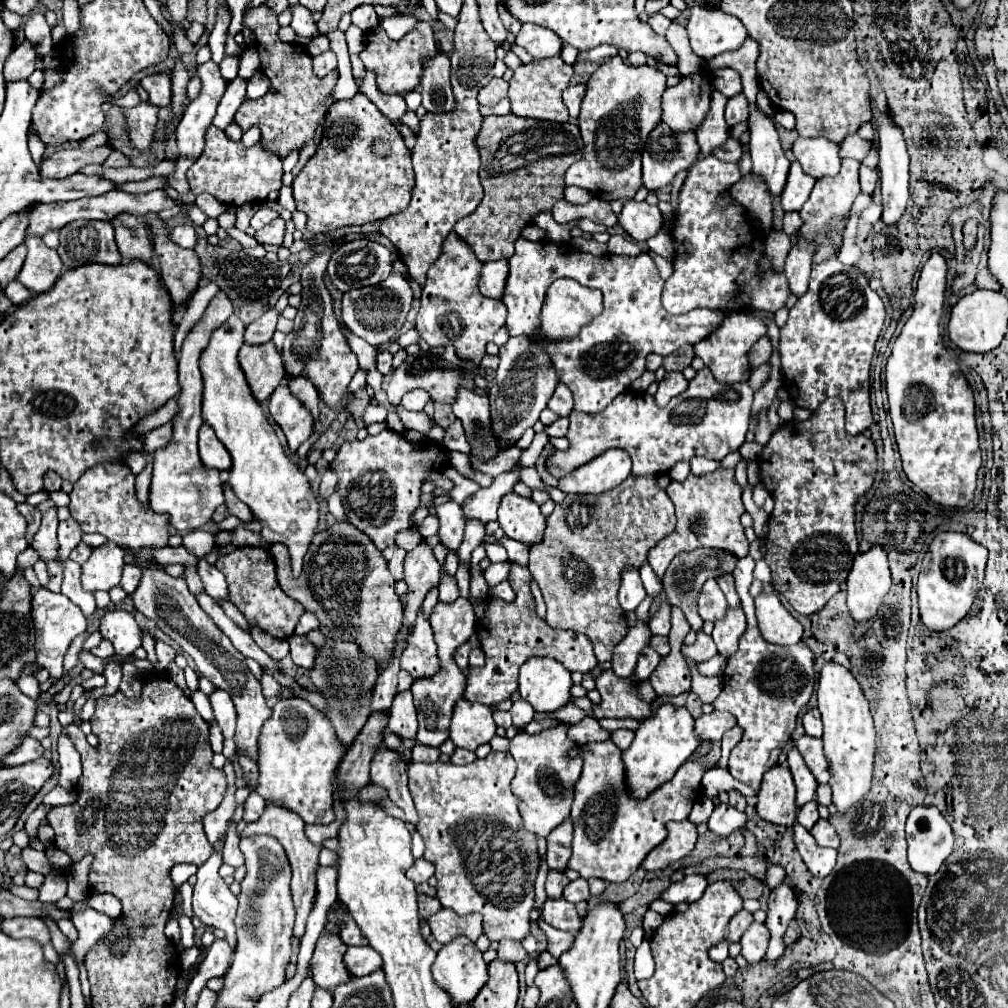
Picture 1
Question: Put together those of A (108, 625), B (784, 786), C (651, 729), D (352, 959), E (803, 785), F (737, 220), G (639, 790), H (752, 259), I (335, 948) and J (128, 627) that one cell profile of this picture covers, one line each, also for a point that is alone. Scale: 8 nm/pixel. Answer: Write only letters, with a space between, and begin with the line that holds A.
A J
B
C G
D
E
F H
I

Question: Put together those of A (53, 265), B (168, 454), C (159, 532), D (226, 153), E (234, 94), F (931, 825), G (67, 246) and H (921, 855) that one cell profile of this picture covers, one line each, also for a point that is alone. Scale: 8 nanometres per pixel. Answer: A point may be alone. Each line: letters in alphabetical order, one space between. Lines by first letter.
A
B
C
D
E
F H
G

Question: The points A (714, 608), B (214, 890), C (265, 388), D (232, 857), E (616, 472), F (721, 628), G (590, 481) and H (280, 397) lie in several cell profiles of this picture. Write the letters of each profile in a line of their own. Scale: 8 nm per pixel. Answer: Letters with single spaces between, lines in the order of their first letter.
A
B
C
D
E G
F
H

